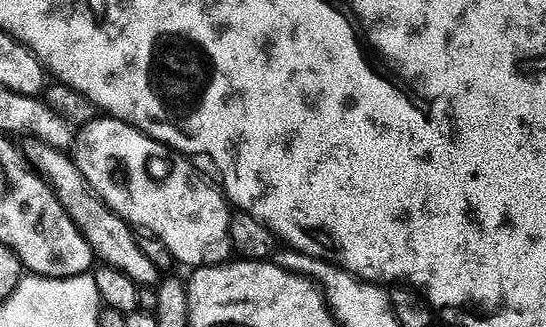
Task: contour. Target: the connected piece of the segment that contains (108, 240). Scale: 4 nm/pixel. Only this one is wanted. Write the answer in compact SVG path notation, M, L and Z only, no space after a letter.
M27 139L24 144L21 150L28 164L31 164L34 170L55 188L55 196L61 201L65 213L69 213L69 217L79 226L79 232L89 241L91 250L95 252L96 260L100 264L125 273L137 284L158 284L161 279L160 268L142 251L140 236L136 228L126 223L117 213L113 213L109 205L105 205L105 201L93 189L93 185L85 181L85 173L81 173L74 158L36 139Z

